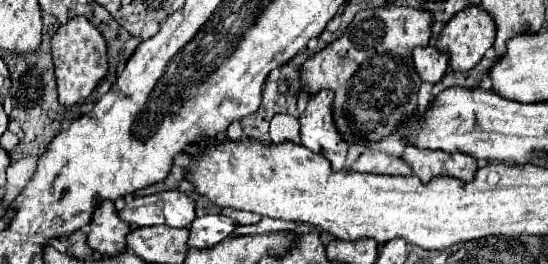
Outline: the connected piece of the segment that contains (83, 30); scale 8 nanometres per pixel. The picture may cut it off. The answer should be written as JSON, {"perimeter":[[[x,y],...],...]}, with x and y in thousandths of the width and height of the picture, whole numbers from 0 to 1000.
{"perimeter":[[[131,64],[99,125],[95,216],[102,246],[106,383],[120,405],[150,390],[172,345],[179,307],[197,277],[193,148],[157,64]]]}

